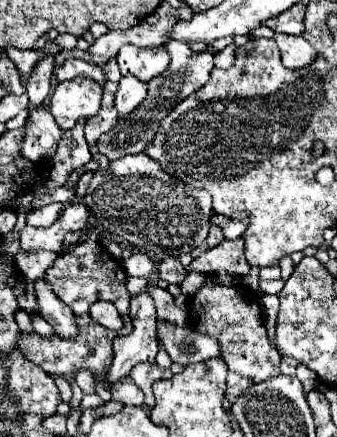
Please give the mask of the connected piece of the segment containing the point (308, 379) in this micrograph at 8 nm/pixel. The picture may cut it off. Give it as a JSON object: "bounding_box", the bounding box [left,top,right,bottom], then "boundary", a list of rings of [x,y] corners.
{"bounding_box":[296,364,320,394],"boundary":[[[303,364],[298,365],[296,370],[296,377],[302,383],[306,394],[316,389],[320,384],[320,379],[318,378],[316,373],[308,369]]]}

